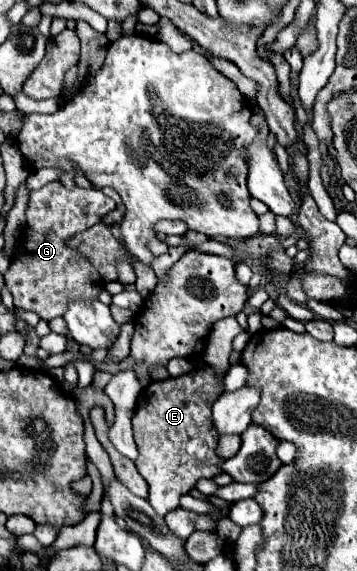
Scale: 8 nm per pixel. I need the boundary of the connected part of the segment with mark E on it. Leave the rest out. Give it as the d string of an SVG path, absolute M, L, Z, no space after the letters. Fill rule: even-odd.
M208 364L180 378L152 382L140 392L136 414L132 418L134 440L140 452L136 468L150 486L150 506L158 516L166 516L178 508L180 496L190 492L200 478L222 474L220 464L224 460L214 452L218 434L210 424L212 402L222 392L224 386Z

